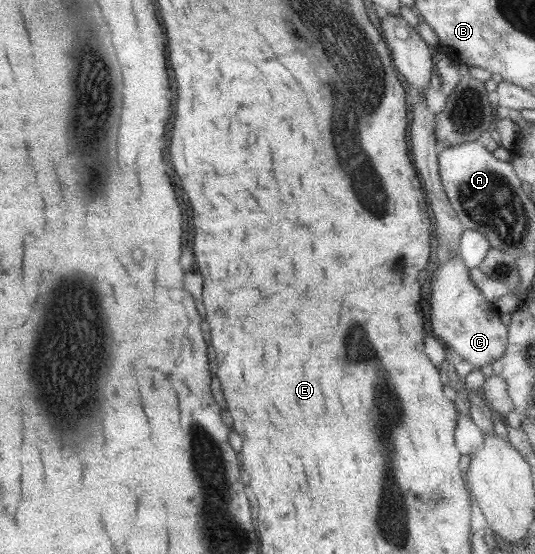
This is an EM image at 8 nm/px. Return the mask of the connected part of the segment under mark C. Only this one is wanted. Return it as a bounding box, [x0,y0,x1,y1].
[430,253,507,369]

